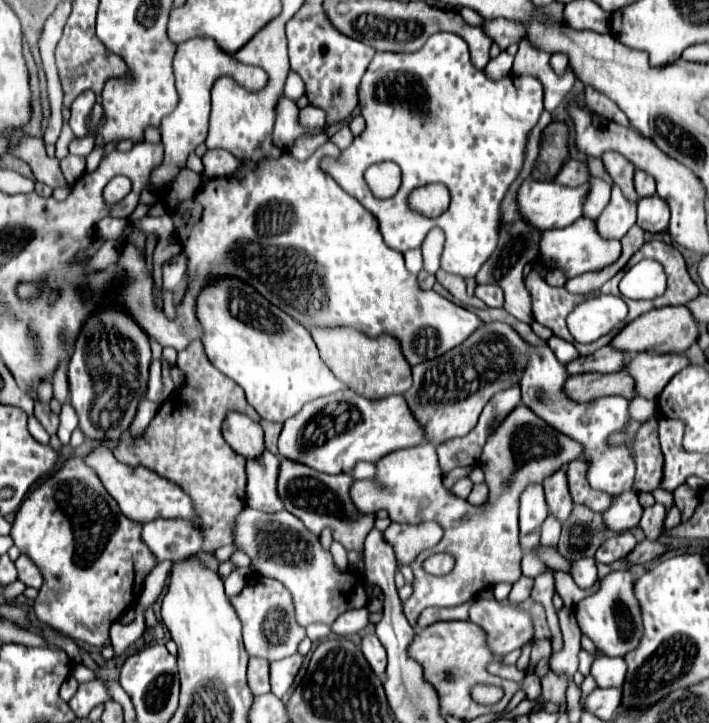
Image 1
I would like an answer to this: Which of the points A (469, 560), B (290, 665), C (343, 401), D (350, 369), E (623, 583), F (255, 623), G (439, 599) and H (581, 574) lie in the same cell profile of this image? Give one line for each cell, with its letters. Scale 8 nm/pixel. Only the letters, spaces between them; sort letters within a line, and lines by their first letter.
A G
B
C
D
E
F
H

